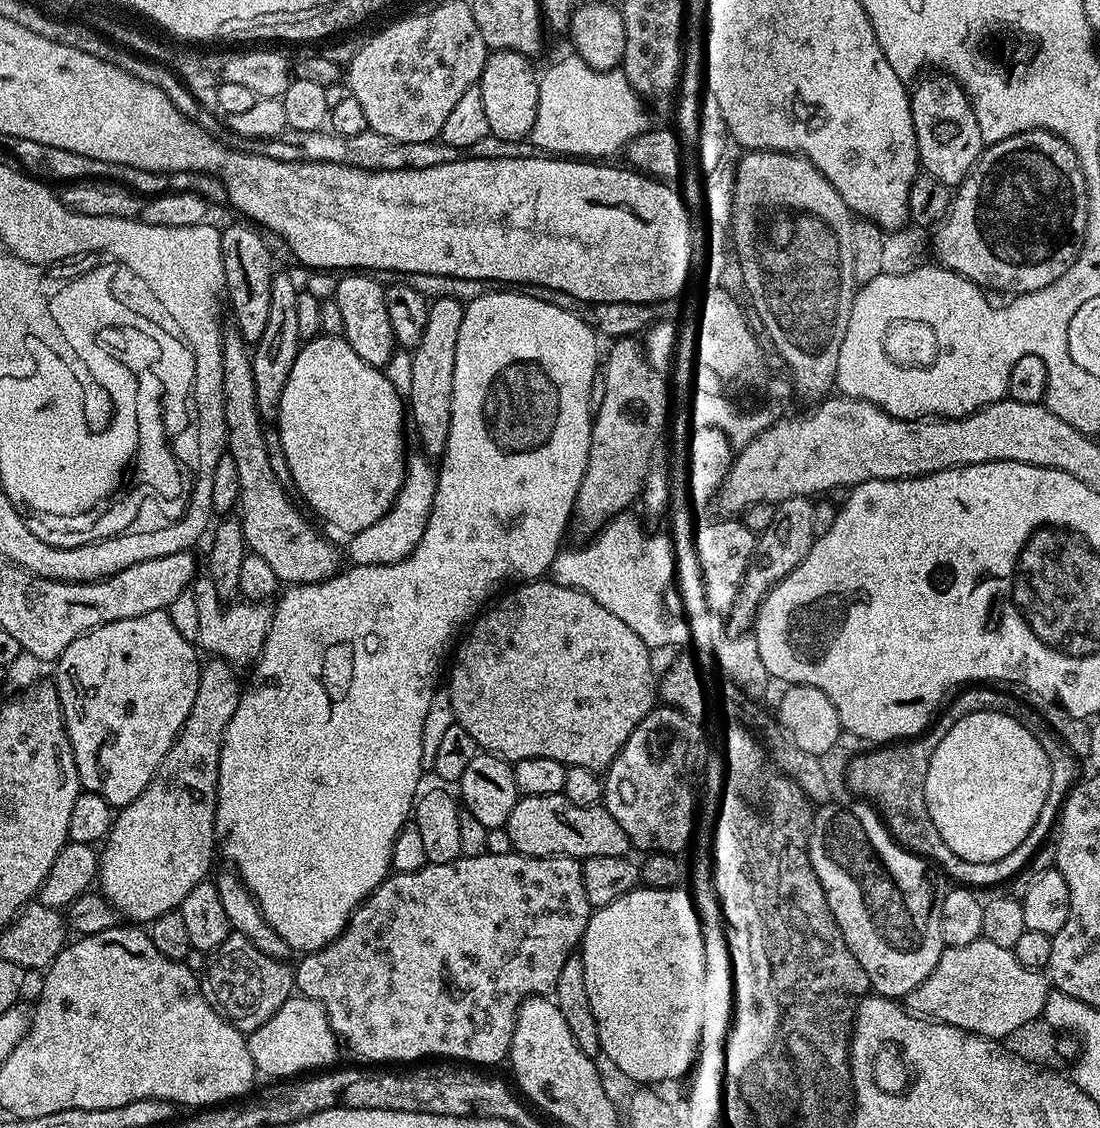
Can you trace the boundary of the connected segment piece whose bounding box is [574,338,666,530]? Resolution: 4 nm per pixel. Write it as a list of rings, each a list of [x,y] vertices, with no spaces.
[[[616,338],[611,341],[612,349],[608,353],[603,353],[602,356],[602,376],[604,372],[604,381],[599,381],[598,384],[598,400],[600,396],[600,405],[595,405],[594,415],[592,416],[592,432],[589,434],[588,442],[588,461],[586,462],[586,468],[582,474],[582,480],[578,486],[578,492],[576,494],[576,500],[574,503],[574,516],[581,520],[588,528],[599,529],[601,525],[605,523],[609,518],[618,512],[631,509],[637,503],[638,497],[644,487],[644,473],[648,471],[650,467],[650,453],[654,447],[654,441],[652,441],[652,423],[656,420],[656,411],[664,404],[664,388],[666,388],[665,381],[661,380],[659,376],[656,376],[651,367],[649,367],[647,361],[644,359],[644,354],[639,343],[636,344],[635,339],[632,338]]]

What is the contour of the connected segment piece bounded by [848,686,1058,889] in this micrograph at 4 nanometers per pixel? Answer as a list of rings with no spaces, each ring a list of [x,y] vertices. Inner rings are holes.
[[[968,686],[957,691],[923,734],[903,742],[888,742],[872,751],[853,755],[853,760],[848,764],[849,786],[860,795],[857,797],[861,801],[871,804],[880,813],[884,823],[888,825],[892,835],[900,841],[903,848],[929,861],[937,860],[956,879],[953,881],[964,886],[975,886],[977,889],[1000,884],[1003,880],[1008,882],[1019,875],[1035,858],[1037,852],[1049,843],[1048,835],[1051,832],[1053,835],[1058,824],[1055,815],[1042,815],[1038,818],[1038,822],[1034,822],[1030,834],[1026,834],[1024,841],[1014,850],[1010,850],[1006,858],[998,858],[995,862],[966,862],[966,858],[958,858],[958,854],[954,854],[954,850],[950,850],[950,846],[942,842],[942,834],[938,834],[938,826],[934,826],[934,818],[930,818],[930,810],[926,806],[926,774],[930,770],[930,758],[934,758],[934,750],[938,750],[938,742],[946,738],[954,722],[962,722],[966,714],[974,714],[981,706],[986,706],[987,711],[1004,712],[1007,716],[1020,720],[1036,736],[1045,735],[1046,725],[1039,712],[1035,712],[1030,705],[1024,703],[1019,695],[1011,696],[1008,692],[995,692],[992,688],[995,687]]]

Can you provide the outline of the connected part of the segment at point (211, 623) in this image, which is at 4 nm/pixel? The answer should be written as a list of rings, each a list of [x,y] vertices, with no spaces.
[[[200,578],[195,581],[194,584],[194,592],[196,588],[196,632],[200,635],[200,644],[199,647],[209,653],[207,654],[209,657],[215,658],[220,661],[224,661],[225,663],[231,666],[238,666],[238,664],[245,664],[245,666],[251,665],[253,661],[255,661],[256,657],[260,655],[260,647],[264,645],[264,638],[268,633],[268,626],[272,622],[272,608],[269,607],[267,603],[264,602],[239,602],[240,604],[234,604],[235,602],[229,603],[229,608],[224,608],[225,601],[217,594],[215,590],[215,586],[212,584],[212,581],[208,578]]]

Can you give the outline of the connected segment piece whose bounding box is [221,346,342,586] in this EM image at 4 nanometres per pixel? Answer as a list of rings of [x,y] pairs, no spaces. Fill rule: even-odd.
[[[240,348],[223,349],[222,390],[224,391],[226,455],[234,458],[238,470],[238,519],[241,524],[247,551],[262,558],[274,570],[277,581],[285,585],[317,584],[341,571],[342,552],[324,536],[319,536],[304,521],[304,516],[288,501],[284,488],[272,470],[272,456],[260,429],[261,409],[256,403],[252,362],[247,351]]]

